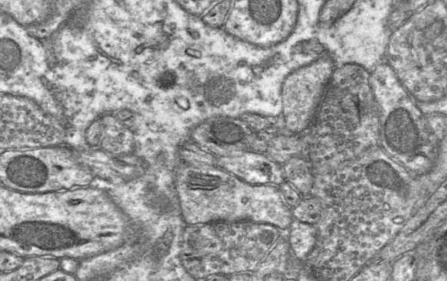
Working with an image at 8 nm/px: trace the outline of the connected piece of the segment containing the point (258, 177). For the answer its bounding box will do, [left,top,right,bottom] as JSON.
[216,150,286,187]

